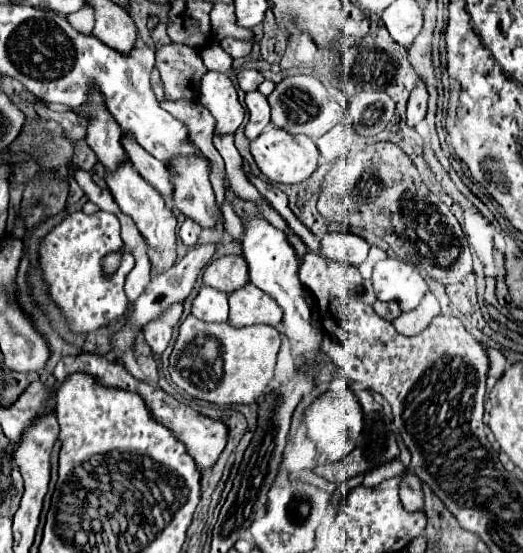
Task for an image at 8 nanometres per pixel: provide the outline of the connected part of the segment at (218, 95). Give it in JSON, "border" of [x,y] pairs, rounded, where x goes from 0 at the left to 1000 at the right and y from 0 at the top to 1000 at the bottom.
{"border":[[[396,128],[384,150],[380,186],[411,212],[411,244],[446,244],[465,222],[468,197],[453,179],[442,143],[415,128]]]}

